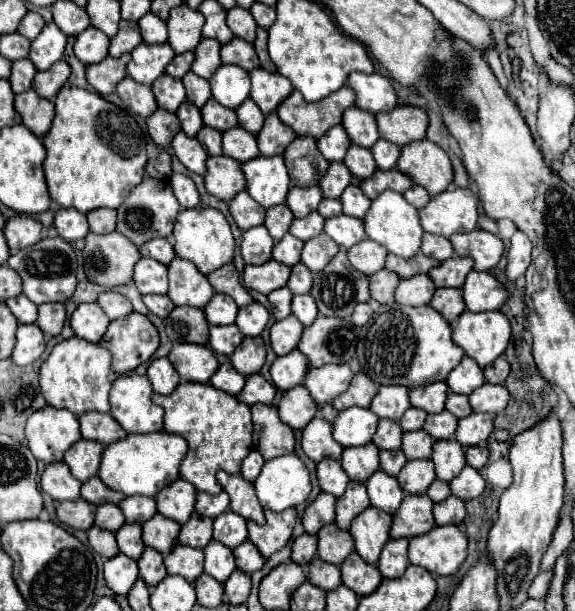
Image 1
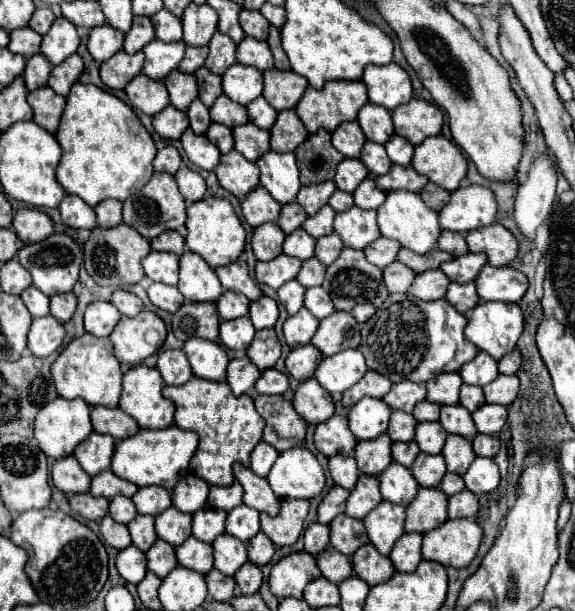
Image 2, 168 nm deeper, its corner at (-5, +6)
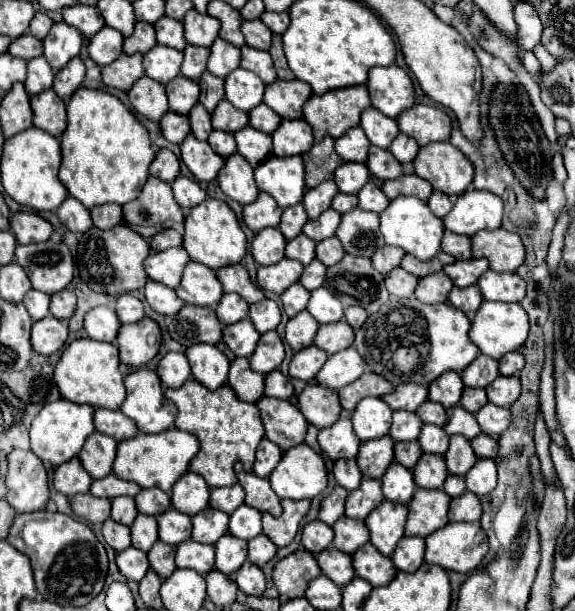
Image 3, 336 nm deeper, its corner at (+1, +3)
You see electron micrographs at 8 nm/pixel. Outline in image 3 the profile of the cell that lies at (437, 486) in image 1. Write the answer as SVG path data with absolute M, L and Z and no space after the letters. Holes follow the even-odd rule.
M449 475L443 485L443 491L449 493L449 497L459 497L461 493L465 493L465 479L457 475Z

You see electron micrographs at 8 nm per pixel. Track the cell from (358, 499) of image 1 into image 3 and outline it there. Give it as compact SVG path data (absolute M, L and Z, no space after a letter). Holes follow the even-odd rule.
M363 477L359 489L351 491L345 503L345 515L351 519L365 519L373 507L377 507L383 501L381 493L381 481Z

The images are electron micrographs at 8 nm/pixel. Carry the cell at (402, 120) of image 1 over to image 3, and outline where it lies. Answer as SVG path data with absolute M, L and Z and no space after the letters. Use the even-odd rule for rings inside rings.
M413 105L397 117L399 129L417 139L423 147L433 141L447 141L451 135L451 117L441 107Z

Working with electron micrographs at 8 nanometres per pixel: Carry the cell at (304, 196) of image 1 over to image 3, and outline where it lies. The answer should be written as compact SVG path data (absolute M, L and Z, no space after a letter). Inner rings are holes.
M325 181L321 185L317 185L315 189L309 189L303 197L303 205L309 213L311 219L317 219L323 211L327 211L331 207L331 199L339 193L335 181Z

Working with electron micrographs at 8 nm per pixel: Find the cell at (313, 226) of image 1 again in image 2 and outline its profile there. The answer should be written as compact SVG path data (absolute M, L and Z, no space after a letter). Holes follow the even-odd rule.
M323 206L317 214L309 216L305 222L303 222L303 230L307 234L311 234L313 238L321 238L321 236L327 236L333 232L333 218L335 218L335 212L331 206Z

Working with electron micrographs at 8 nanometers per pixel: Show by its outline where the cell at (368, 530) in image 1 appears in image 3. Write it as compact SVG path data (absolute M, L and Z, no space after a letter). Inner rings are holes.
M383 501L365 519L365 523L371 531L371 543L383 555L389 557L395 551L397 541L405 535L405 521L407 521L407 507L405 505Z

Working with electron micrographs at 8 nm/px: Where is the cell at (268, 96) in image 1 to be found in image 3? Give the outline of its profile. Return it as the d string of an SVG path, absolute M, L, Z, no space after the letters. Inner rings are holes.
M299 79L293 81L281 81L267 85L263 103L269 105L277 115L283 119L301 119L303 117L303 105L313 95L311 87Z

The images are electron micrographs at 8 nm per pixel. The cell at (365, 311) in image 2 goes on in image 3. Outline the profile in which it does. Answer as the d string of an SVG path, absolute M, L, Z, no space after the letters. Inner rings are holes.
M347 307L345 309L345 321L353 327L353 329L359 329L367 319L367 311L365 309L359 309L359 307Z

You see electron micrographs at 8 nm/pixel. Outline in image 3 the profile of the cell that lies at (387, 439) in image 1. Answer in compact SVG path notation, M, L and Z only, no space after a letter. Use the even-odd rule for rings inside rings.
M395 411L393 413L393 425L391 425L391 437L395 441L413 441L419 437L423 427L423 421L409 411Z

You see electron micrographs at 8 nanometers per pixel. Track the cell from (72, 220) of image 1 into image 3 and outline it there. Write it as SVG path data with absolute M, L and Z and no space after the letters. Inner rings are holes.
M67 197L61 203L61 207L57 209L57 215L59 215L61 223L73 233L85 233L87 229L93 227L89 209L83 207L75 197Z

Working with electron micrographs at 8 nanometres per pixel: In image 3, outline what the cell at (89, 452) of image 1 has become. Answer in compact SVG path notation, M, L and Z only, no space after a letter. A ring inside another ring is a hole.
M95 431L91 433L91 437L87 437L79 453L79 459L93 479L101 479L113 471L115 453L117 453L117 441L113 437Z

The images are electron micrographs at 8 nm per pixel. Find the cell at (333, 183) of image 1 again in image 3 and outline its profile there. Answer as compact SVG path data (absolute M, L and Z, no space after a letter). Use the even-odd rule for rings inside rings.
M343 163L335 171L335 183L341 193L357 195L367 181L369 181L369 169L365 163Z

